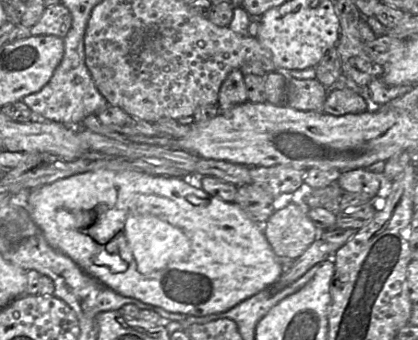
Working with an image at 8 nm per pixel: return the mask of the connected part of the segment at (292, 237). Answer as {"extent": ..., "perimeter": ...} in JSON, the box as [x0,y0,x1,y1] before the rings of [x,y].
{"extent":[262,203,320,259],"perimeter":[[[289,203],[275,210],[262,225],[273,252],[280,259],[298,258],[318,237],[320,229],[308,217],[305,204]]]}

